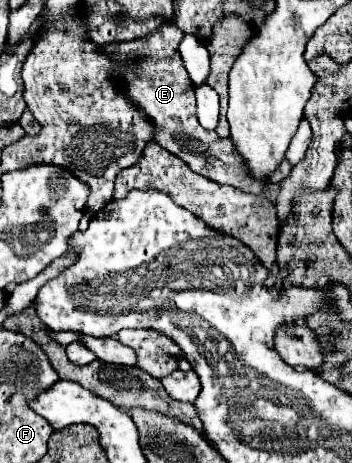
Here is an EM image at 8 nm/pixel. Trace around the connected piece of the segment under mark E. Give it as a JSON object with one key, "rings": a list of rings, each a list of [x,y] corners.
{"rings":[[[165,24],[155,34],[149,34],[147,38],[105,44],[103,48],[113,58],[119,58],[119,60],[127,60],[133,56],[141,60],[141,66],[135,72],[125,70],[121,80],[131,102],[135,102],[151,120],[155,120],[157,144],[161,144],[165,150],[169,150],[171,154],[187,162],[187,166],[193,172],[213,182],[233,186],[249,194],[261,194],[261,190],[265,188],[265,182],[251,182],[251,178],[247,178],[247,170],[243,170],[243,162],[239,162],[239,154],[235,154],[231,140],[219,138],[215,130],[205,130],[197,120],[195,86],[185,70],[185,64],[179,52],[179,44],[183,36],[185,34],[175,24]]]}

